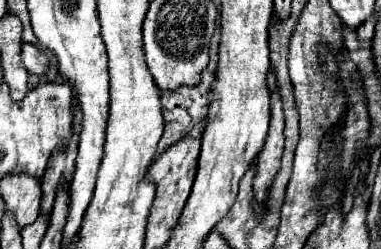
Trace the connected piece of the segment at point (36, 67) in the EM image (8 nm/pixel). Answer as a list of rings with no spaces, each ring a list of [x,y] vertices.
[[[23,43],[23,65],[29,73],[35,73],[39,77],[47,75],[49,71],[49,57],[35,45],[29,45],[29,43]]]

